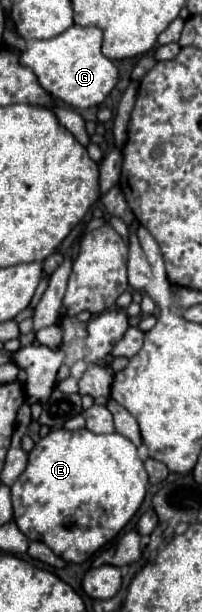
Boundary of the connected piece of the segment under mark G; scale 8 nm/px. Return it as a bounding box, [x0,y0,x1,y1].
[21,25,119,109]

